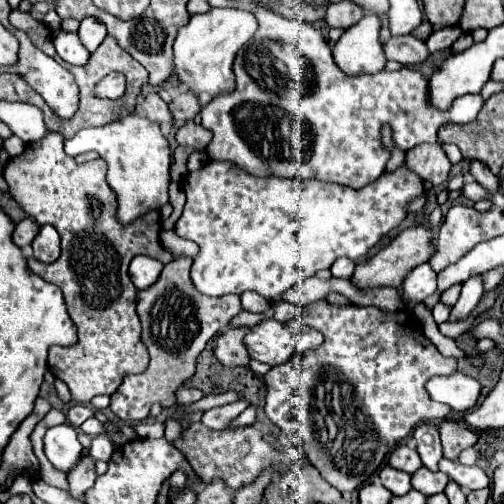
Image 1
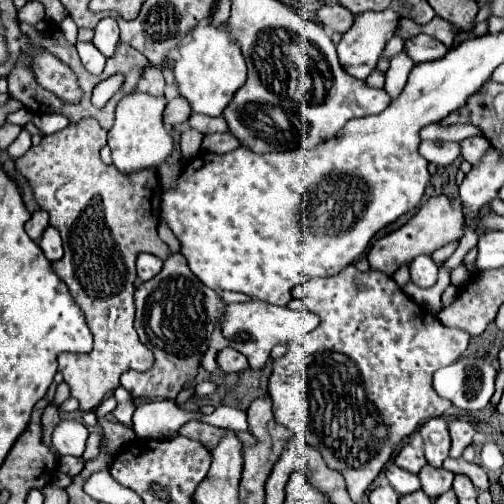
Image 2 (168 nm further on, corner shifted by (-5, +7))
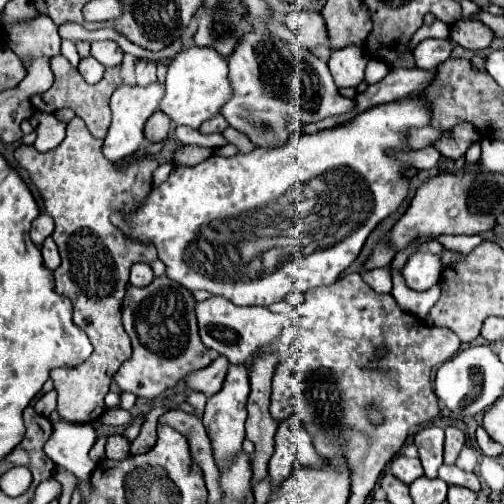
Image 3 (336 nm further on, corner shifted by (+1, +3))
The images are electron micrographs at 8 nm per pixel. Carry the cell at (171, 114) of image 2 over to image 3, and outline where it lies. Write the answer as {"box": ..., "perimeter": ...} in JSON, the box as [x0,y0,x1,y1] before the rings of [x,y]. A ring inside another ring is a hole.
{"box":[144,112,172,142],"perimeter":[[[156,112],[152,118],[148,118],[148,124],[144,126],[144,136],[148,142],[162,142],[172,132],[172,122],[164,112]]]}

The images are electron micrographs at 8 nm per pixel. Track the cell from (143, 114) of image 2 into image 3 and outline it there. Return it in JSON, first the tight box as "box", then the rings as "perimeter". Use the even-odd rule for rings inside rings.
{"box":[104,82,164,160],"perimeter":[[[160,82],[148,84],[148,86],[120,86],[114,90],[110,98],[110,110],[112,110],[112,124],[108,128],[106,140],[104,140],[104,156],[108,160],[122,160],[136,152],[142,144],[146,144],[144,138],[144,124],[146,120],[156,112],[160,98],[164,96],[164,86]]]}

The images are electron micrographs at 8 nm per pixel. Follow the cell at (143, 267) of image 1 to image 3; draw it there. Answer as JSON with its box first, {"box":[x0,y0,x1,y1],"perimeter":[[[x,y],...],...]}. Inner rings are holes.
{"box":[130,264,154,286],"perimeter":[[[134,264],[132,270],[130,270],[130,284],[132,286],[148,286],[152,282],[154,274],[152,274],[152,268],[148,264]]]}

